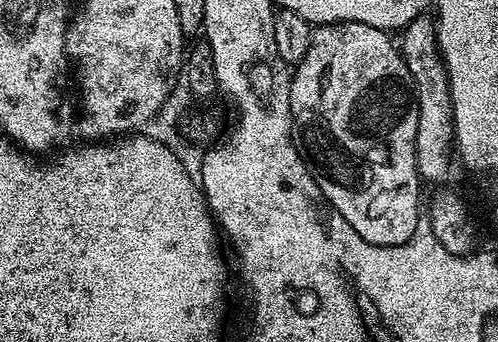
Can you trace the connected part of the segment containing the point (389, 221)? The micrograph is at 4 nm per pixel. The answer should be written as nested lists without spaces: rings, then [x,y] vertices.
[[[342,20],[340,24],[323,24],[313,28],[313,37],[311,46],[307,54],[298,63],[291,72],[289,89],[291,90],[291,106],[289,107],[289,117],[293,123],[293,143],[297,145],[297,153],[305,160],[305,165],[309,167],[310,174],[315,178],[319,190],[324,194],[326,200],[367,242],[375,246],[399,246],[407,242],[415,233],[417,233],[417,221],[422,219],[423,204],[421,208],[421,188],[423,181],[417,175],[416,170],[416,118],[417,118],[417,94],[414,89],[414,83],[405,60],[402,56],[402,49],[395,43],[388,31],[384,28],[367,26],[359,22]]]

